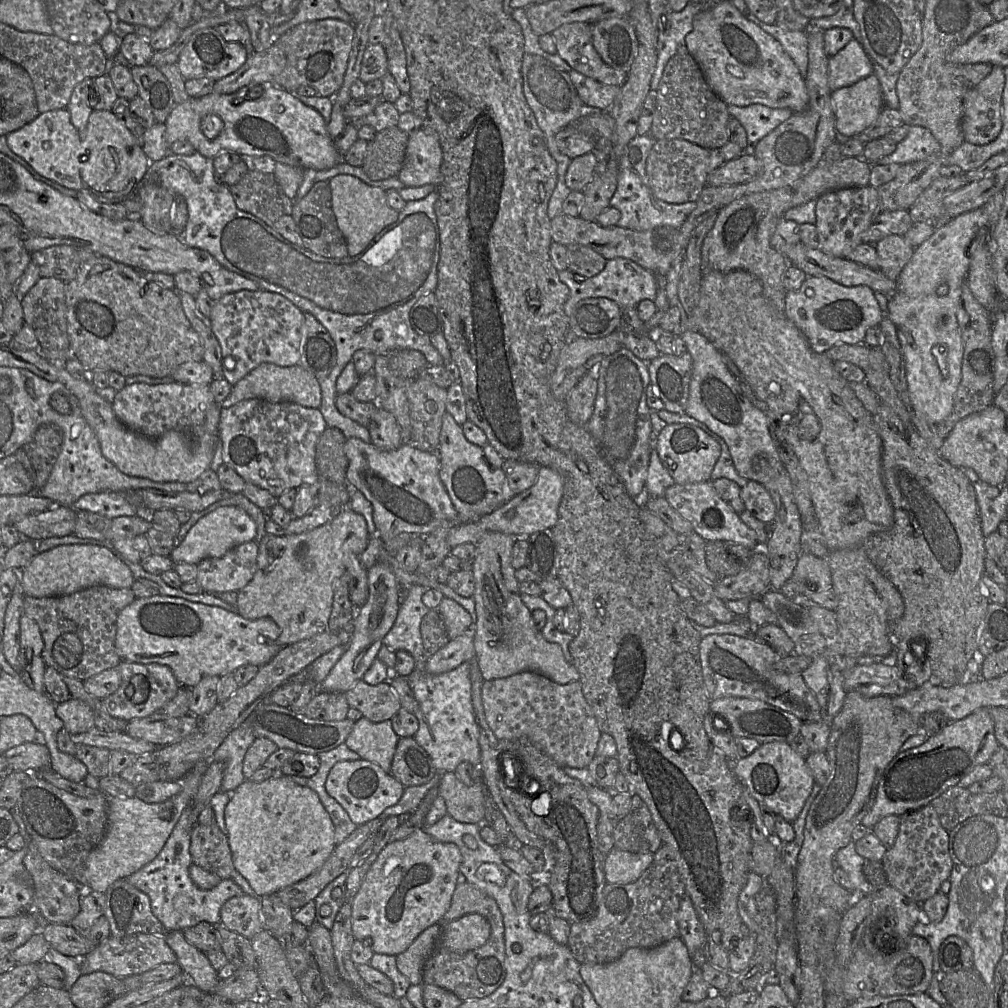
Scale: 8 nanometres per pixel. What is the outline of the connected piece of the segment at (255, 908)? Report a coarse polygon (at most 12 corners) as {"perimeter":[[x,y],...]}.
{"perimeter":[[242,894],[222,905],[223,926],[249,940],[265,929],[261,900]]}

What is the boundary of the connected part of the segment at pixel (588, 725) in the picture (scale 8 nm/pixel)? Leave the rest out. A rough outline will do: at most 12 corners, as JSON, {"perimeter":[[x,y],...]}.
{"perimeter":[[536,672],[484,681],[498,740],[528,738],[587,768],[602,732],[580,681]]}

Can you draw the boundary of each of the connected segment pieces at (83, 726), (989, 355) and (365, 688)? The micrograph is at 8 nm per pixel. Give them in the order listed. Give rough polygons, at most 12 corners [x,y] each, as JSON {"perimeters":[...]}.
{"perimeters":[[[79,699],[56,704],[70,735],[95,726],[92,709]],[[966,280],[957,318],[961,381],[951,413],[935,424],[947,437],[958,420],[991,406],[992,314]],[[389,682],[345,692],[364,718],[391,720],[401,705]]]}

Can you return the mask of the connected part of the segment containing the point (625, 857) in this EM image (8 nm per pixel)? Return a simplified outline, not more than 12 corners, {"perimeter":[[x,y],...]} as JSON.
{"perimeter":[[614,847],[604,861],[606,881],[633,883],[653,854]]}

